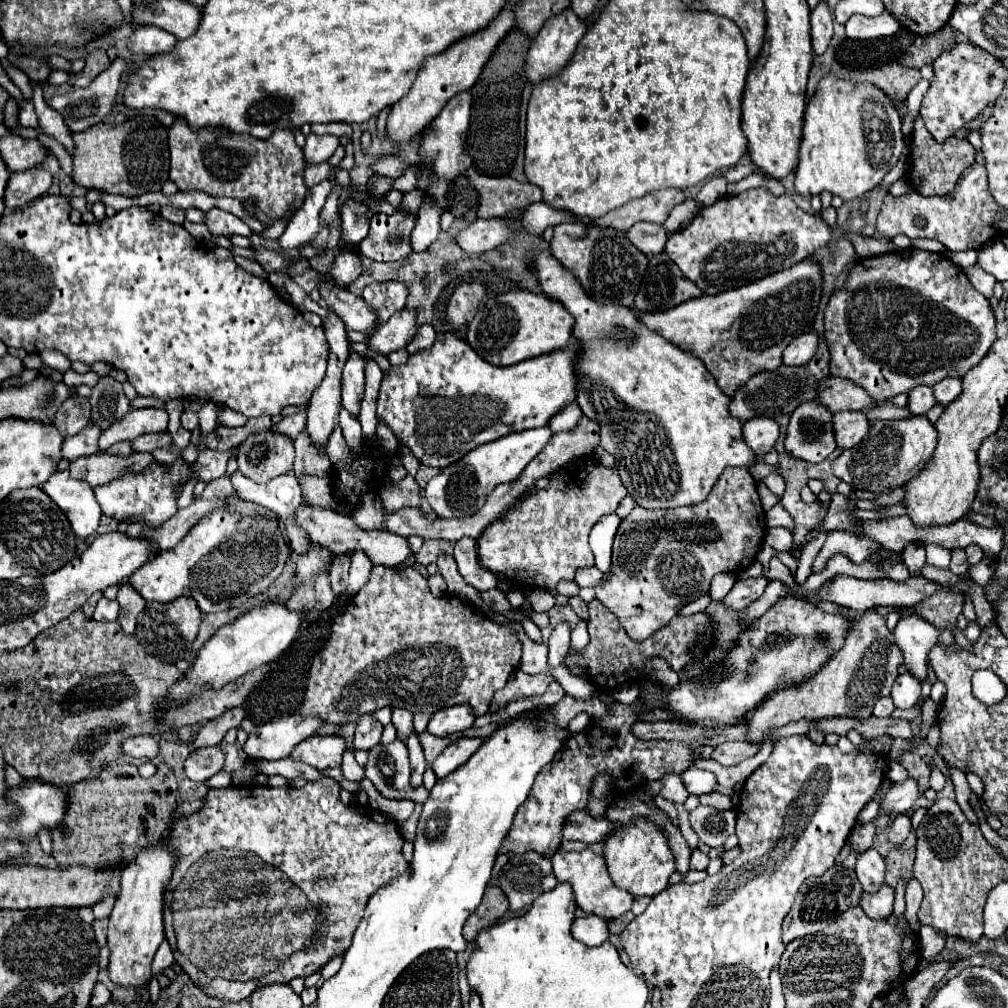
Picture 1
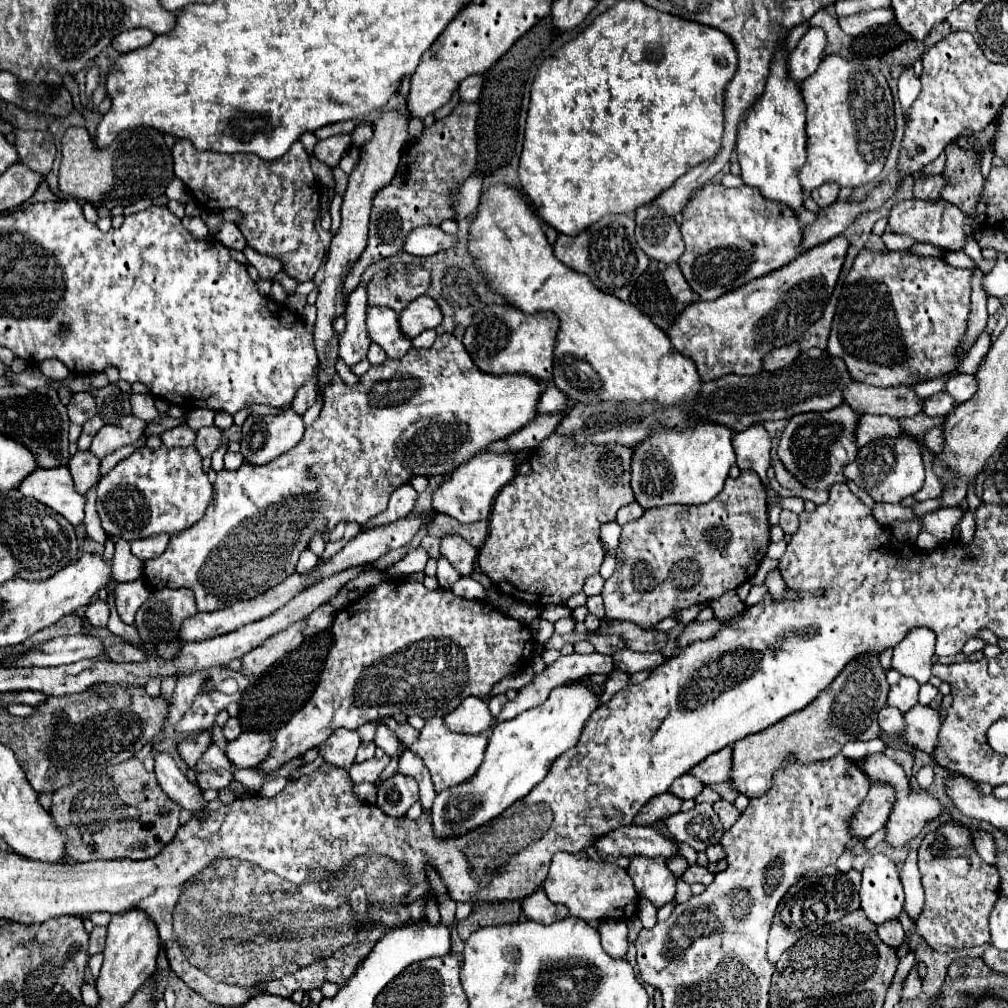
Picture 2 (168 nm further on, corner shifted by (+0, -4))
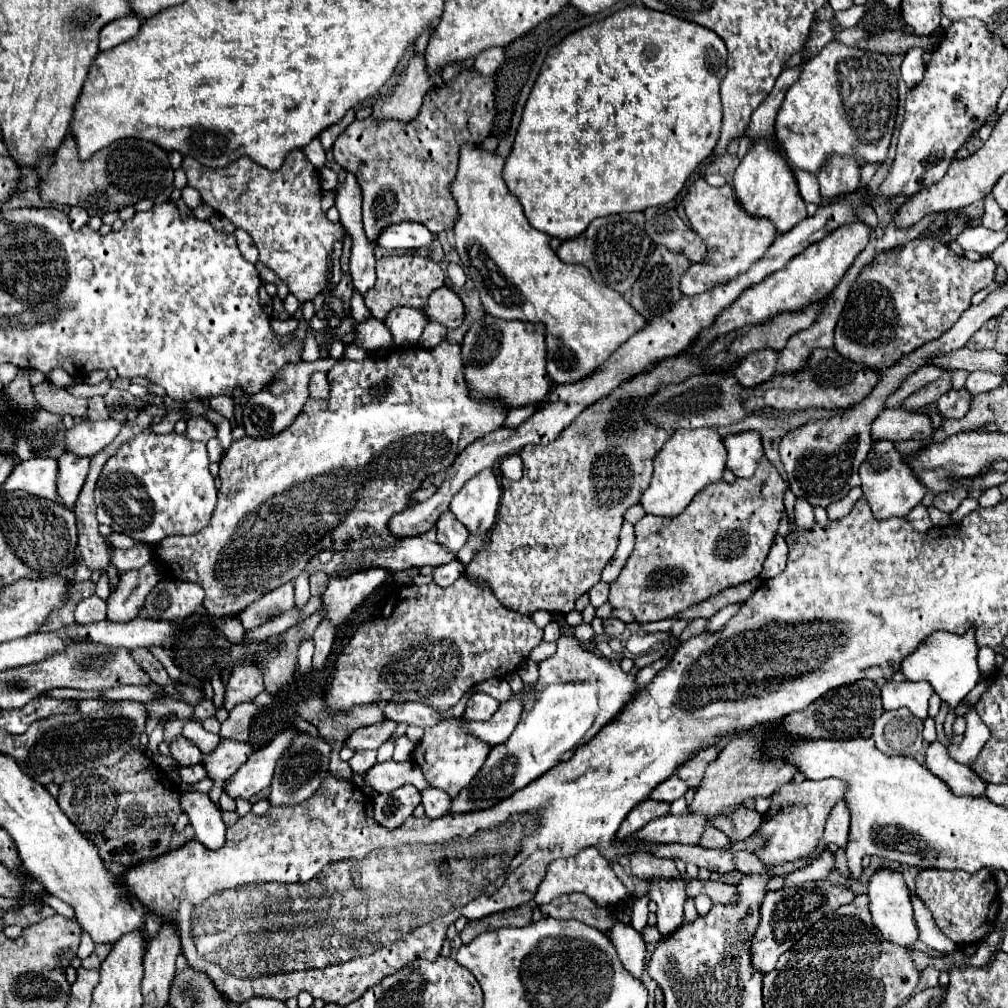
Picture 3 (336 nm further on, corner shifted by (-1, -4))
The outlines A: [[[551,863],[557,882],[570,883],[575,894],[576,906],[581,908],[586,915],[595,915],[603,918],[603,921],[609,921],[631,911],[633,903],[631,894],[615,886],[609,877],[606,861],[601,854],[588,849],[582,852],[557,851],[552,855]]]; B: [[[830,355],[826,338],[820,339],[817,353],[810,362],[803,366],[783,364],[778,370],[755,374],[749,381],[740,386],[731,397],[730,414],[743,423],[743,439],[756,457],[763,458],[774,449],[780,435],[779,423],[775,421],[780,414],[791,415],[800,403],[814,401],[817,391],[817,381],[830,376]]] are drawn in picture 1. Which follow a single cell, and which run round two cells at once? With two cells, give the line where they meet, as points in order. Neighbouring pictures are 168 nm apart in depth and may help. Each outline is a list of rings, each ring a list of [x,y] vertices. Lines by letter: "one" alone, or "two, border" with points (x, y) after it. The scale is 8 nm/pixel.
A: one
B: two, border (774, 419), (766, 416), (756, 416), (750, 417), (743, 423)

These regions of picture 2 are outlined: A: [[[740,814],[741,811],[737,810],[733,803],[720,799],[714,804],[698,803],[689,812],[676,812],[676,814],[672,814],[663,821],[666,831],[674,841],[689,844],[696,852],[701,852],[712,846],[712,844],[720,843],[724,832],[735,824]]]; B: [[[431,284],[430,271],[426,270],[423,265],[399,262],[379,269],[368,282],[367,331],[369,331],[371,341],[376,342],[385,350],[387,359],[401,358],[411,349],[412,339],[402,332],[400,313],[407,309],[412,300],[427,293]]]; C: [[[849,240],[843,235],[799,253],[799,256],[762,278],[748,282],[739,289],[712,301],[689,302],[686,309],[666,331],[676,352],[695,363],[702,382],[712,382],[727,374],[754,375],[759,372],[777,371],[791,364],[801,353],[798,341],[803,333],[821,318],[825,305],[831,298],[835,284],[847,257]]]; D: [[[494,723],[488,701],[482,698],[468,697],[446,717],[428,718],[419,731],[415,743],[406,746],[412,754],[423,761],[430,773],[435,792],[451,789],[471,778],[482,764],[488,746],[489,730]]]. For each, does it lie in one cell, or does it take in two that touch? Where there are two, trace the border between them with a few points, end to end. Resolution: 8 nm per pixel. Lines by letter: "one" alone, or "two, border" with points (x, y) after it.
A: two, border (712, 804), (712, 808), (725, 831)
B: two, border (368, 306), (386, 305), (399, 313)
C: two, border (797, 341), (794, 340), (791, 343), (774, 347), (768, 351), (761, 360), (762, 370)
D: two, border (444, 717), (443, 721), (456, 732), (469, 734), (483, 732), (486, 734)

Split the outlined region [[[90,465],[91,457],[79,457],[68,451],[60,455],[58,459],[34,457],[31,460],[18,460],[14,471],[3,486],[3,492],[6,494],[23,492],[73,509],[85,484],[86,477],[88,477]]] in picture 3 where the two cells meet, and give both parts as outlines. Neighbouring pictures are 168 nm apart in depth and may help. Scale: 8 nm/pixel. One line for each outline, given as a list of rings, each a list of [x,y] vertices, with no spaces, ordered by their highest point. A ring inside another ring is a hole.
[[[65,452],[58,461],[57,493],[63,505],[73,509],[91,465],[91,457]]]
[[[34,457],[31,460],[18,460],[14,471],[3,486],[3,492],[6,494],[23,492],[24,494],[39,497],[47,501],[63,504],[57,493],[57,474],[58,461],[55,458]]]

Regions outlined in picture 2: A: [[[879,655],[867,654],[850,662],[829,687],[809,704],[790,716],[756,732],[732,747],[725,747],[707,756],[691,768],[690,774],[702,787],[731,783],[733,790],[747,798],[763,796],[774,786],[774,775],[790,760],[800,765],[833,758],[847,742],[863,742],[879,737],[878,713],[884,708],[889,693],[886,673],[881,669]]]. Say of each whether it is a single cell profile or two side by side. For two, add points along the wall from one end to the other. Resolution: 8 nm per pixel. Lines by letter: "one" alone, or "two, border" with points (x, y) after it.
A: two, border (732, 747), (731, 763), (728, 779)

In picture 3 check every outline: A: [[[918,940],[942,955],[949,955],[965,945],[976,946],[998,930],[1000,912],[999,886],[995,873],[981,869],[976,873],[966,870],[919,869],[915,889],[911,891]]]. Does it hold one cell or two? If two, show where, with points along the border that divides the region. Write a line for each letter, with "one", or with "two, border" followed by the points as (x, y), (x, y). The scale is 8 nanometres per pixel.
A: two, border (913, 890), (929, 909), (935, 925), (959, 948)

